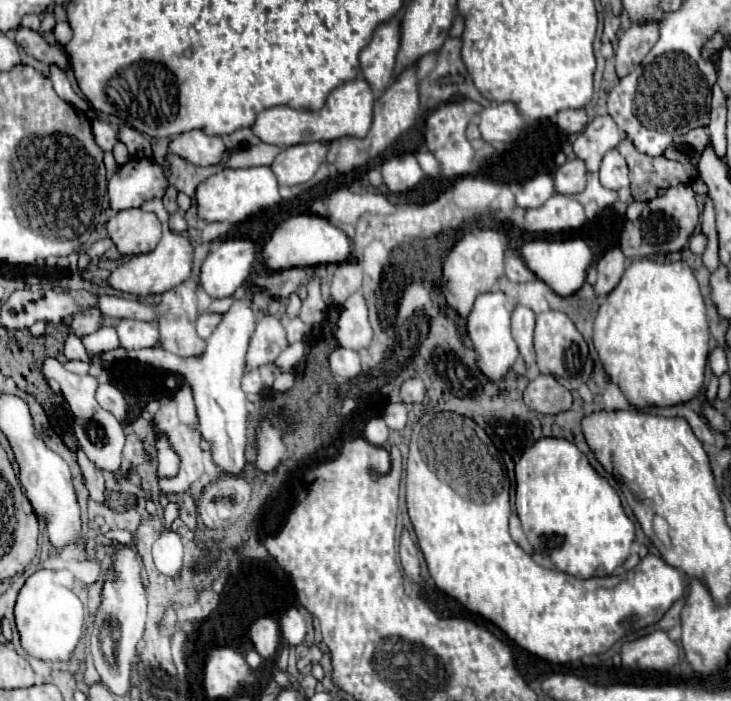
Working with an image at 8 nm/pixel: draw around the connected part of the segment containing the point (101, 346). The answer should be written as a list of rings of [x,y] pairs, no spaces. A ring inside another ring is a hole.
[[[101,327],[87,339],[83,339],[83,345],[87,351],[111,351],[119,347],[119,339],[113,327]]]

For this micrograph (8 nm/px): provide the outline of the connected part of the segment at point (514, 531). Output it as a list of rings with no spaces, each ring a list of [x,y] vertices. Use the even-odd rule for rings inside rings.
[[[511,513],[511,519],[509,519],[509,533],[511,533],[513,541],[515,541],[521,549],[525,549],[529,555],[533,553],[533,547],[531,547],[531,543],[527,541],[527,537],[525,537],[525,533],[523,533],[523,529],[521,529],[521,521],[519,521],[519,517],[517,517],[515,513]]]

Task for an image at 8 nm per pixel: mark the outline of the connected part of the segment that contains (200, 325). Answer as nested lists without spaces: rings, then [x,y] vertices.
[[[211,313],[199,315],[199,319],[197,319],[197,335],[201,339],[209,339],[219,321],[221,321],[221,315],[211,315]]]

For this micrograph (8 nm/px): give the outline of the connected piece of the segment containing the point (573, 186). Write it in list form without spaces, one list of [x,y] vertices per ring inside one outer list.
[[[581,159],[567,161],[555,171],[555,191],[563,195],[577,195],[585,189],[585,179],[585,163],[581,163]]]

